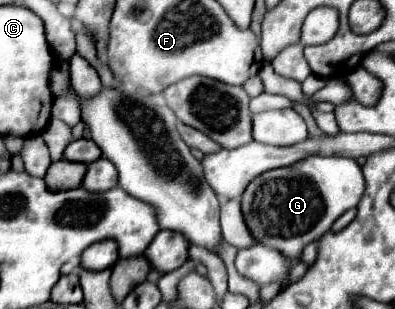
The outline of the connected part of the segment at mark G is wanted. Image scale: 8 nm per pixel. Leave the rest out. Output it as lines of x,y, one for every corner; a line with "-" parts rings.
310,156
292,166
274,168
256,176
242,194
242,214
250,234
256,238
256,244
276,248
292,260
300,260
306,244
320,240
336,218
340,218
348,208
356,208
364,192
364,176
356,160
342,156

